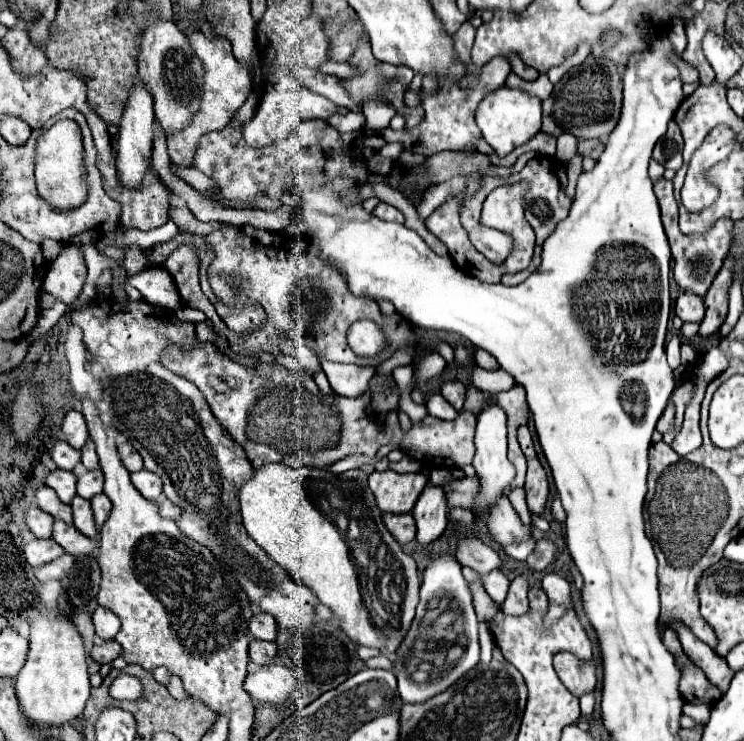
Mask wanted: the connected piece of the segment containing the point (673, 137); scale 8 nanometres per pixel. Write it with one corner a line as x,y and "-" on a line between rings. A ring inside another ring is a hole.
671,123
665,137
657,141
657,145
653,149
653,159
659,161
663,167
677,171
683,165
683,159
681,159
683,149
681,147
683,147
683,141
681,141
679,127
675,123

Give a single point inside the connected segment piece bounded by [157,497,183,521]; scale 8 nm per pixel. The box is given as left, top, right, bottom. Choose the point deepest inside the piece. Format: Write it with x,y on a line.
167,508

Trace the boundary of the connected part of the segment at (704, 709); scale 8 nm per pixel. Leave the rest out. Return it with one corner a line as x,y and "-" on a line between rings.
685,705
683,707
683,713
685,715
689,715
695,723
701,723
701,725
705,725
707,721
709,721
709,711
711,711
711,707
709,705

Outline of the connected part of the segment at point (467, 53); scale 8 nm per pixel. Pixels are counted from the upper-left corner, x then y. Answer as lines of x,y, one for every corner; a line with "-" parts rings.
469,21
463,23
459,27
459,31
453,35
453,39
455,39
455,49
457,49
459,57
465,61
467,69
475,71
475,65
471,61
471,47
473,47
473,39
475,39
475,27
469,25

